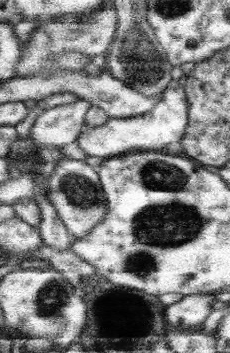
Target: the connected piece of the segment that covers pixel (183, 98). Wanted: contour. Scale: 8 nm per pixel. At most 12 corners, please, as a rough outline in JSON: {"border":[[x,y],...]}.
{"border":[[172,80],[148,113],[87,127],[88,156],[165,151],[189,128],[190,102]]}

